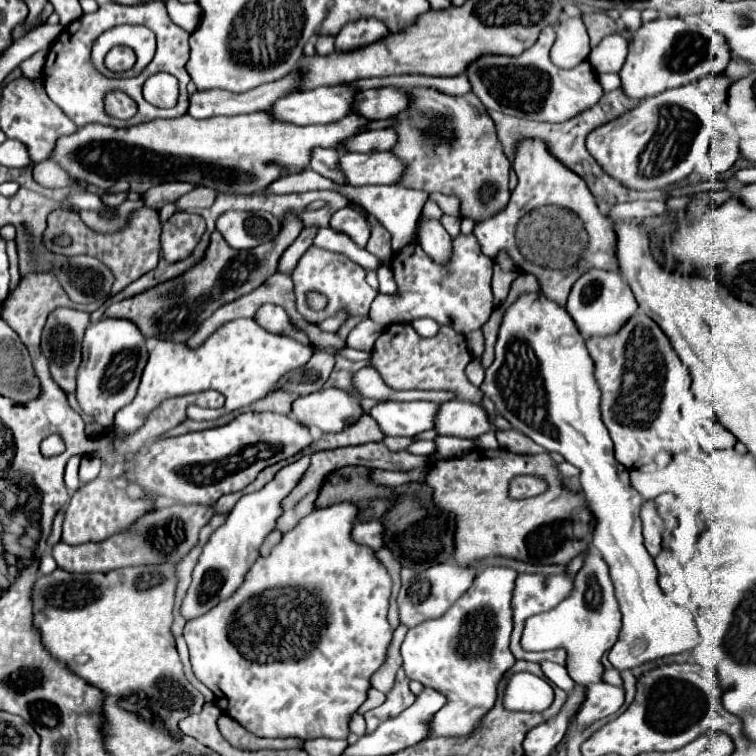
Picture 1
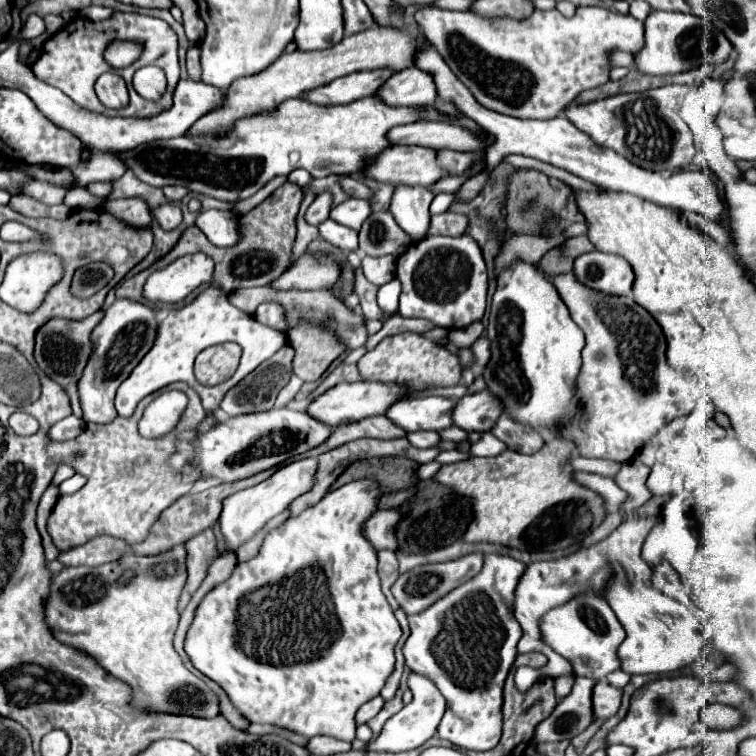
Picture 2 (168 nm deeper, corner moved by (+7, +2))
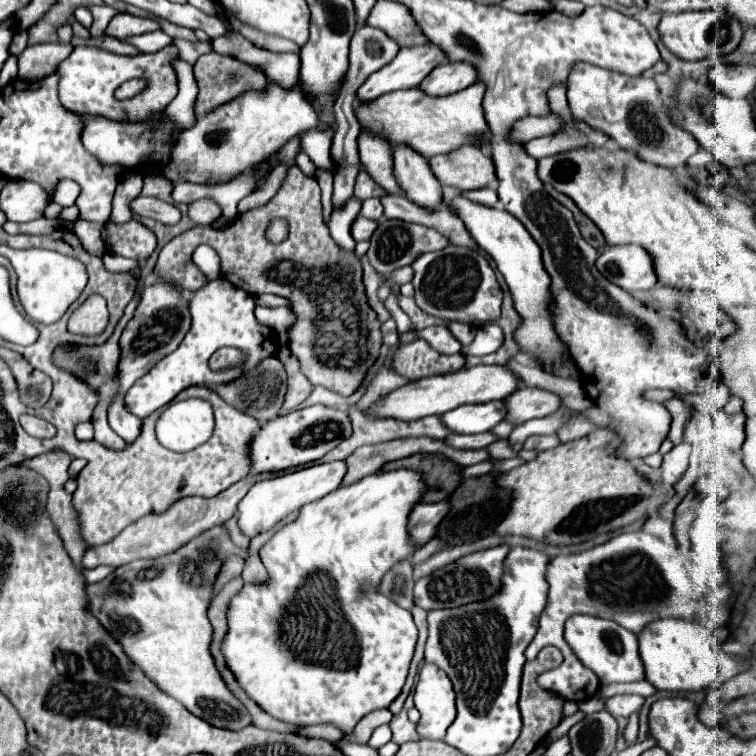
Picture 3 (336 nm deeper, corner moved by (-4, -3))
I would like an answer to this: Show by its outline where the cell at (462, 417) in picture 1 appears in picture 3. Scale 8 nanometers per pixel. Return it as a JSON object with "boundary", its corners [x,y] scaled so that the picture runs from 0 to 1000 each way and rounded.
{"boundary":[[[689,511],[676,524],[671,524],[665,534],[668,534],[665,558],[676,558],[679,563],[687,563],[702,553],[713,553],[734,545],[742,537],[742,529],[731,519]]]}

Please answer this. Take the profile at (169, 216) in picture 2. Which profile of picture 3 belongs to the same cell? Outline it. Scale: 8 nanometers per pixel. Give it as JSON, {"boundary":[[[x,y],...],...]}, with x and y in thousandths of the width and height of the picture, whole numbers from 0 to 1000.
{"boundary":[[[181,259],[176,267],[173,267],[173,278],[184,286],[194,286],[194,288],[202,288],[208,294],[216,294],[221,299],[229,299],[239,291],[239,280],[229,272],[229,270],[221,270],[210,262],[192,262],[192,259]]]}

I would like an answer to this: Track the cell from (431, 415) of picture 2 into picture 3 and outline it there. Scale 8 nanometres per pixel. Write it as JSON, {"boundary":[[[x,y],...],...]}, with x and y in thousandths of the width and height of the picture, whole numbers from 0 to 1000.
{"boundary":[[[665,532],[612,534],[602,542],[583,548],[583,558],[602,574],[636,574],[649,569],[668,550]]]}

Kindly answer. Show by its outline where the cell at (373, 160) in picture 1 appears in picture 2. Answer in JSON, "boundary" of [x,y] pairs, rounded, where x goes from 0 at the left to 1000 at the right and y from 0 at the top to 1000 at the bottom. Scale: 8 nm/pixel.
{"boundary":[[[521,192],[505,200],[481,226],[497,239],[526,239],[534,245],[574,245],[590,226],[579,216],[579,200],[556,192]]]}

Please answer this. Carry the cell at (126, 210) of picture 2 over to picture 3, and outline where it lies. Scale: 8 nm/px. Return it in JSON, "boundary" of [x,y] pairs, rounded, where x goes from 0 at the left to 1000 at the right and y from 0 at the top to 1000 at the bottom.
{"boundary":[[[173,288],[165,296],[142,294],[139,304],[142,304],[144,328],[165,341],[176,341],[187,347],[197,341],[208,325],[208,312],[179,288]]]}

